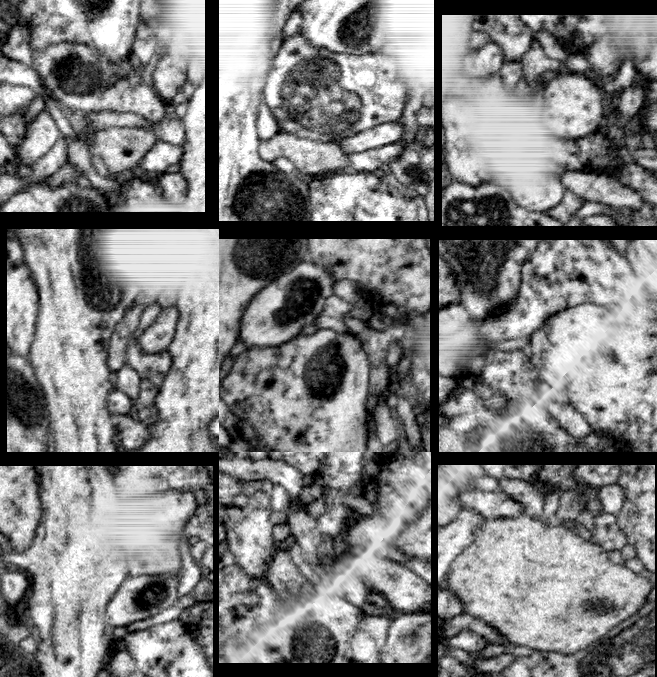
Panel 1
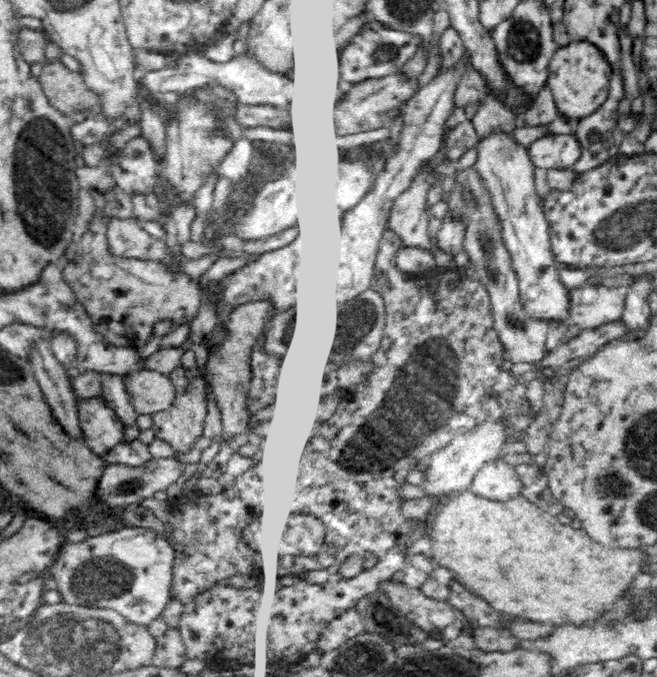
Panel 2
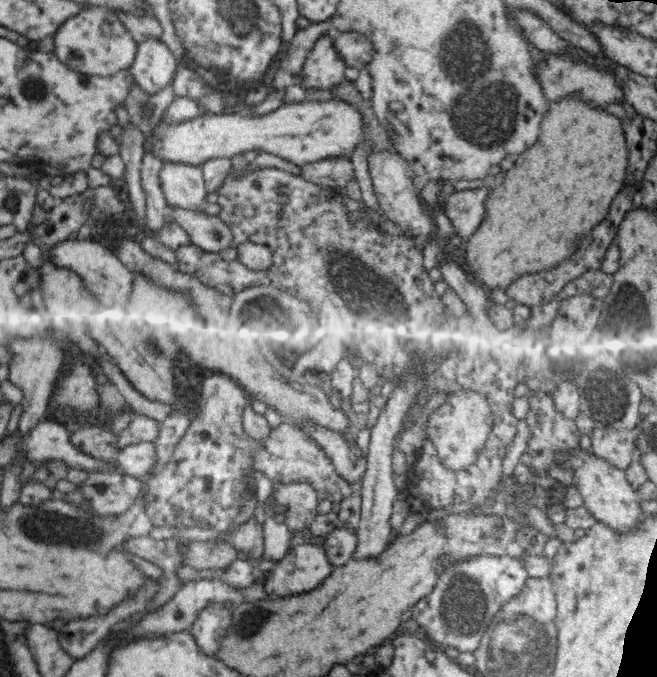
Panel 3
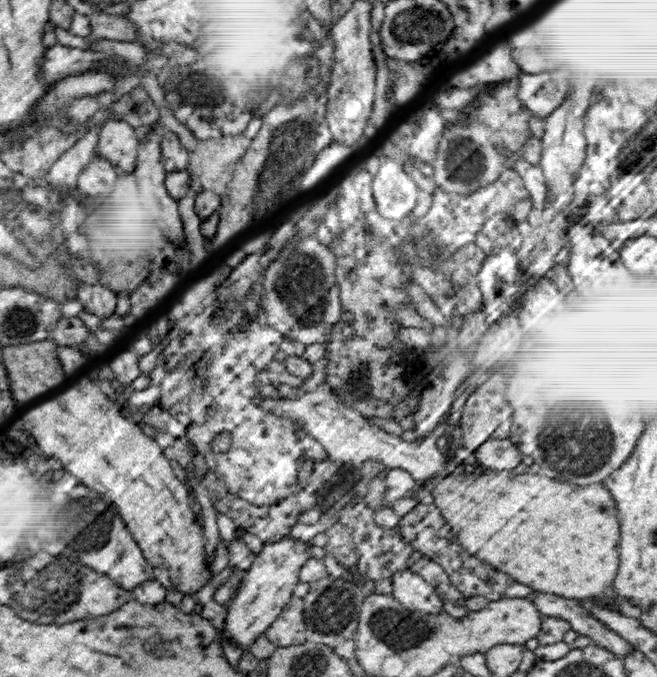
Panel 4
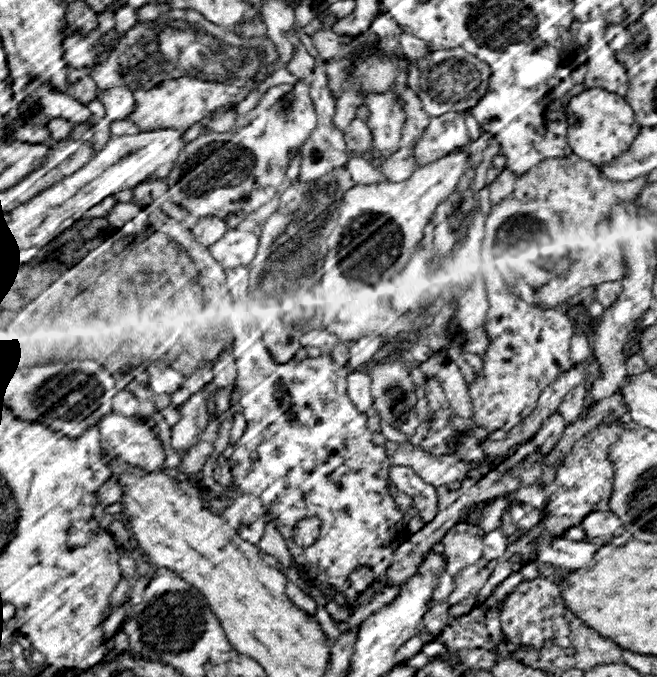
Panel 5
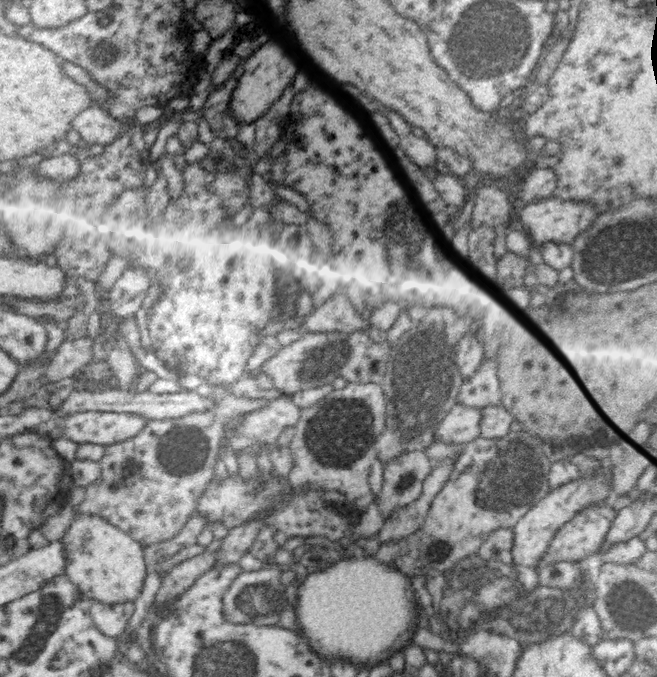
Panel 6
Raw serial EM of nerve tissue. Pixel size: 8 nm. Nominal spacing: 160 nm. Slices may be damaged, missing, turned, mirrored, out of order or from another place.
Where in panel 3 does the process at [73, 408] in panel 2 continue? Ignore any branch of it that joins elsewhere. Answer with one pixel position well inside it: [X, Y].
[180, 613]

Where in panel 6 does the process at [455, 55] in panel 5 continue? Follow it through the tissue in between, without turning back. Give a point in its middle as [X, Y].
[256, 595]

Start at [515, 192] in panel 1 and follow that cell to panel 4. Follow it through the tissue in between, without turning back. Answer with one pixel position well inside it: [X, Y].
[539, 95]

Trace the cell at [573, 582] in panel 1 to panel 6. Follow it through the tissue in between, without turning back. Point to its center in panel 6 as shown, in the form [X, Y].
[11, 96]

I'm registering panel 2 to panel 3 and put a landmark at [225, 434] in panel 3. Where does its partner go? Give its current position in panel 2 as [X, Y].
[184, 304]

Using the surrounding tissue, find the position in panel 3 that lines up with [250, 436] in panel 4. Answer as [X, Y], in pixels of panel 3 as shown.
[425, 428]

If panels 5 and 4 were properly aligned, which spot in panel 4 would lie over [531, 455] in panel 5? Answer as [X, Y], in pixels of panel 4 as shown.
[445, 382]

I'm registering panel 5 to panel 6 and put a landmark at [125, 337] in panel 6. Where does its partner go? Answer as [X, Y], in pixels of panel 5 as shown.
[591, 356]

